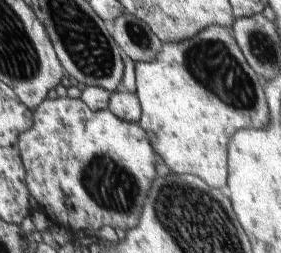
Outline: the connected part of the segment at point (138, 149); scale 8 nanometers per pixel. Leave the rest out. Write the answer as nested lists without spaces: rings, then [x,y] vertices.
[[[67,96],[58,99],[47,98],[45,101],[42,101],[42,104],[33,113],[34,124],[31,126],[31,129],[21,134],[18,145],[20,145],[21,159],[24,161],[26,169],[26,182],[28,183],[28,189],[35,206],[39,206],[55,225],[72,229],[74,233],[89,228],[97,231],[102,225],[112,228],[116,227],[116,229],[119,227],[124,231],[135,227],[139,223],[138,217],[140,217],[140,211],[144,207],[146,195],[148,195],[150,187],[152,187],[153,182],[158,177],[156,174],[156,150],[154,150],[152,142],[149,141],[149,135],[146,134],[146,131],[139,123],[123,121],[121,118],[115,117],[110,109],[93,111],[81,98],[70,99]]]

